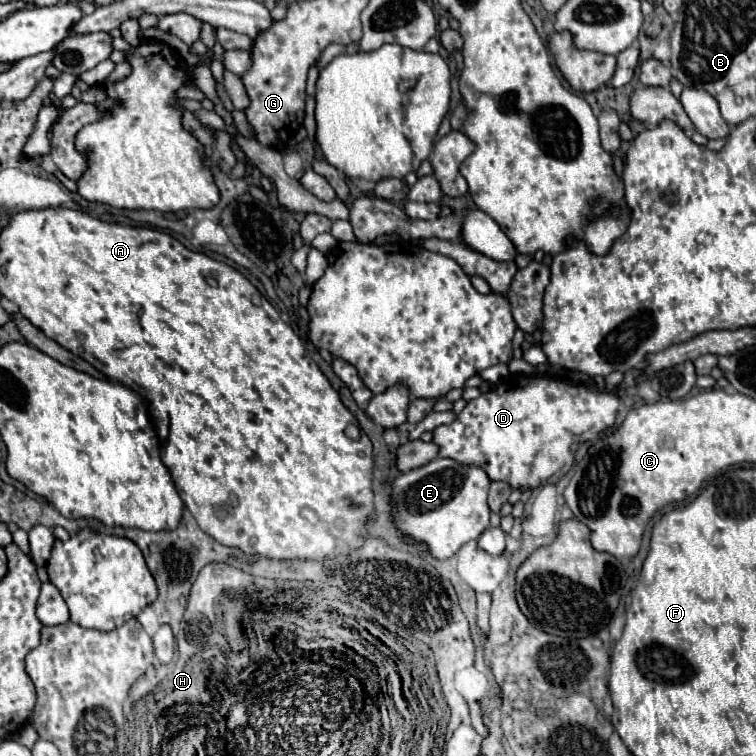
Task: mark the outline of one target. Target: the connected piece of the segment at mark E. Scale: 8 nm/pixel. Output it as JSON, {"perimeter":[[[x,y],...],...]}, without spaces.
{"perimeter":[[[437,457],[427,465],[393,479],[389,501],[393,525],[405,541],[425,545],[431,557],[449,559],[461,545],[477,539],[489,527],[489,483],[491,481],[483,469]]]}

